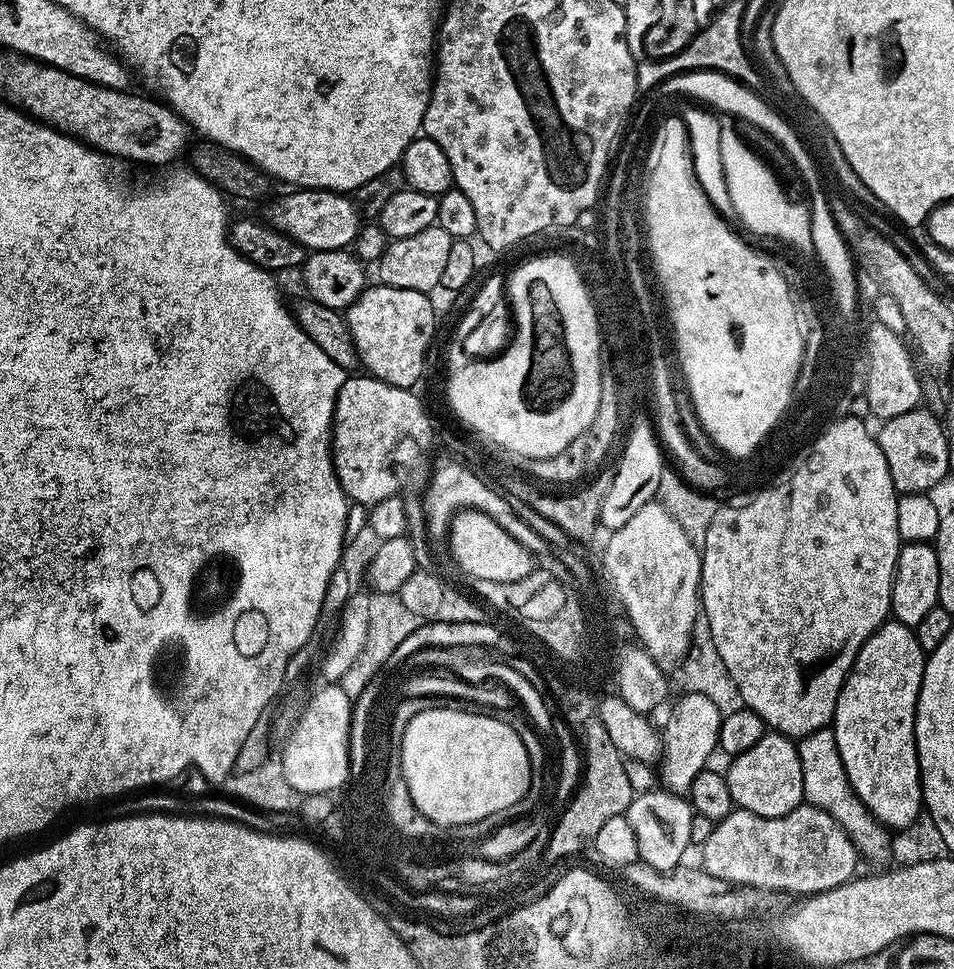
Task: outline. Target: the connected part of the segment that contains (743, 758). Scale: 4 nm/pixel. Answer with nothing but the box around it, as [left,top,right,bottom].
[726,731,805,818]

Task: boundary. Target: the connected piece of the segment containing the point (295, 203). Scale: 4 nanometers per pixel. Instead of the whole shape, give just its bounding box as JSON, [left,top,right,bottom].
[266,188,362,253]

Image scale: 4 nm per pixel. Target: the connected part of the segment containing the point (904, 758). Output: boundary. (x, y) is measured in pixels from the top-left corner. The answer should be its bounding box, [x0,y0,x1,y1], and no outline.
[831,622,926,830]

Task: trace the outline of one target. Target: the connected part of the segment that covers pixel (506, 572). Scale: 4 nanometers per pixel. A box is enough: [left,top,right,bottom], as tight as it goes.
[448,508,534,582]

